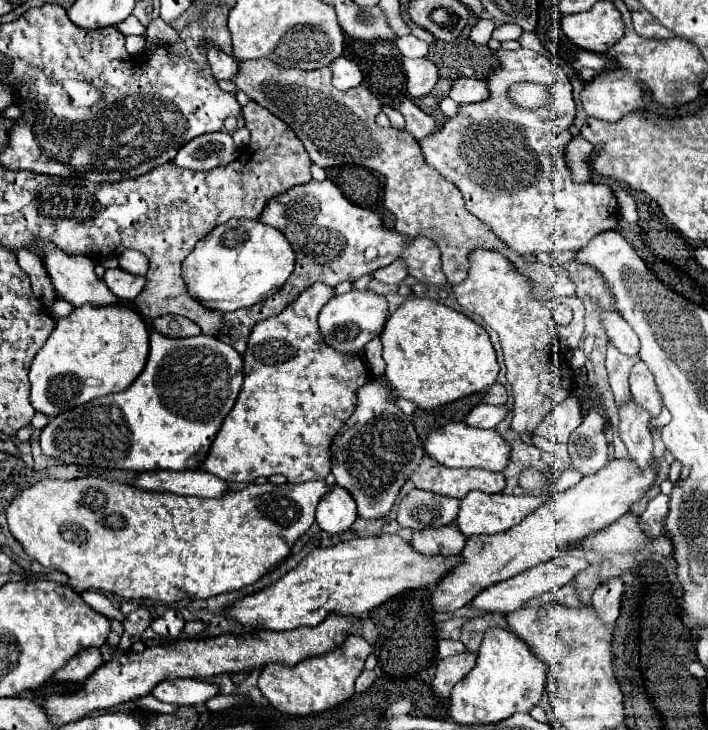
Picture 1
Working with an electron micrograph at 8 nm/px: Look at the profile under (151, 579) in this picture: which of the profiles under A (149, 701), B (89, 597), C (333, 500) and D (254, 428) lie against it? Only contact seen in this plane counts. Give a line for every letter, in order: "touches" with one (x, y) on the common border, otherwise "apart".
A: apart
B: touches (92, 589)
C: touches (321, 498)
D: touches (305, 482)

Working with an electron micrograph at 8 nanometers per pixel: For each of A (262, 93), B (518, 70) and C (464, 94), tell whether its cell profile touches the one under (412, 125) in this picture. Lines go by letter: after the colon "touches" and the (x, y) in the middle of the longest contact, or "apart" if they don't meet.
A: touches (410, 134)
B: touches (428, 135)
C: apart

